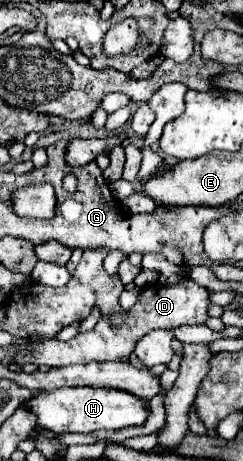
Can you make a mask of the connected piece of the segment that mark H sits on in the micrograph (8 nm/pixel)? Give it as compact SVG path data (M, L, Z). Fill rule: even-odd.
M62 388L56 392L40 392L30 400L30 410L38 416L38 428L48 428L56 434L68 432L96 432L96 430L122 430L128 426L144 426L150 416L148 402L132 396L130 392L120 392L118 388ZM60 422L66 422L66 428L56 430Z

